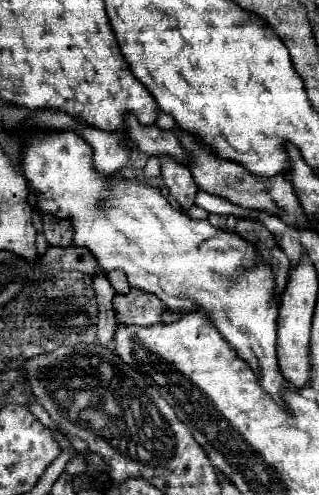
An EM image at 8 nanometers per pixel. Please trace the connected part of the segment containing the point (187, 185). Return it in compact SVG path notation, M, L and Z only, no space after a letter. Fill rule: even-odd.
M161 158L161 176L171 196L179 202L181 210L189 210L193 206L193 198L197 194L197 184L187 166L177 164L171 158Z

